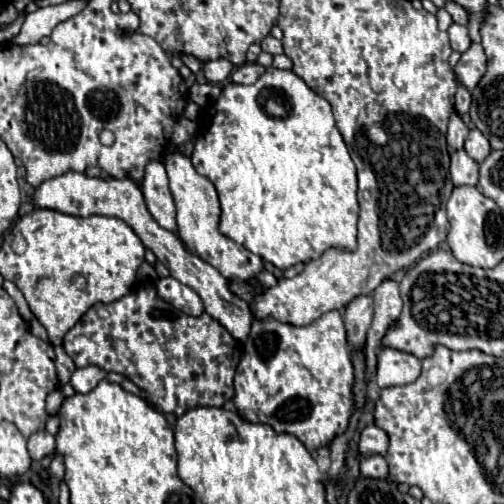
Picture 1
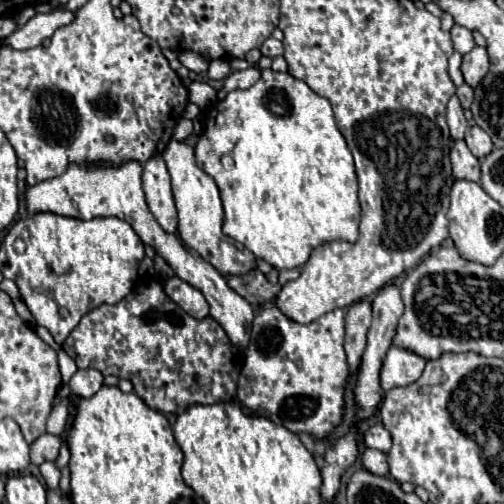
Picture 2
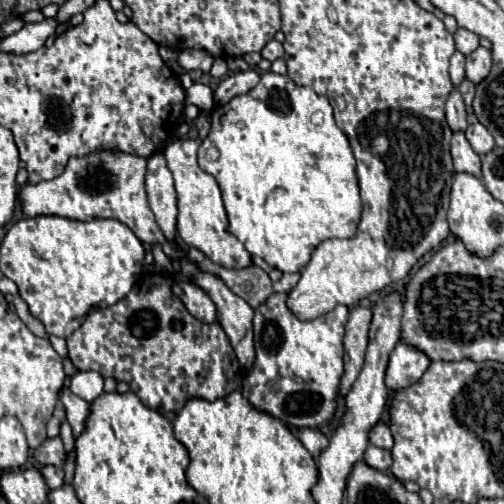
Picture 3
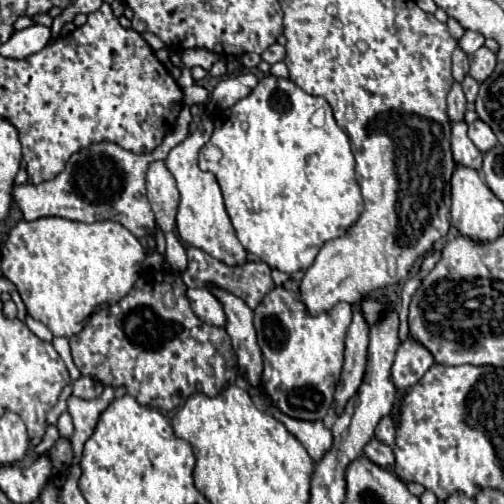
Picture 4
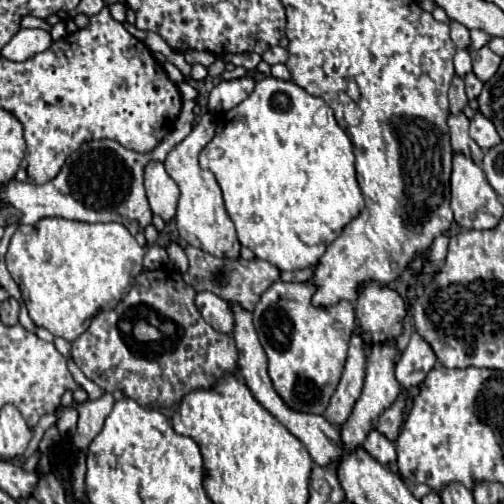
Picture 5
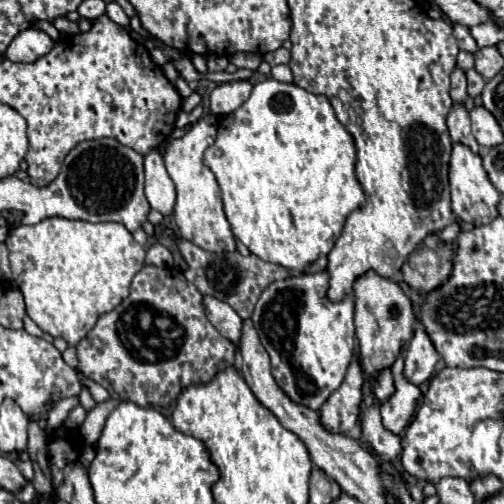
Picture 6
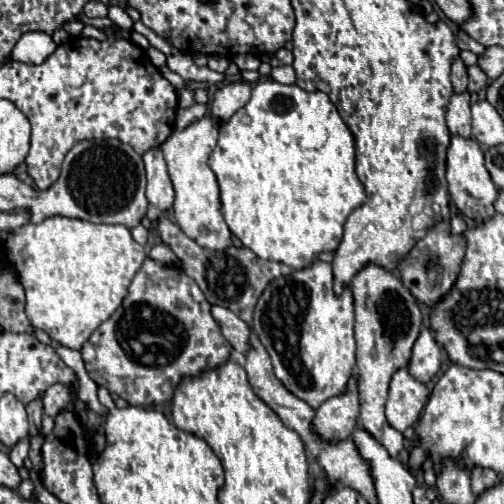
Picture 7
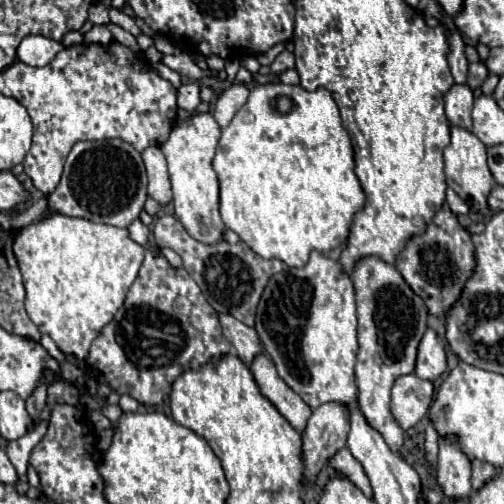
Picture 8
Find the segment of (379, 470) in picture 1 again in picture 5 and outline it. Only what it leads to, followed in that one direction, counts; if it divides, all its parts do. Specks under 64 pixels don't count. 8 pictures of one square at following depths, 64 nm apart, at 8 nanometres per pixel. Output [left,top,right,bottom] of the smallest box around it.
[362,430,396,466]

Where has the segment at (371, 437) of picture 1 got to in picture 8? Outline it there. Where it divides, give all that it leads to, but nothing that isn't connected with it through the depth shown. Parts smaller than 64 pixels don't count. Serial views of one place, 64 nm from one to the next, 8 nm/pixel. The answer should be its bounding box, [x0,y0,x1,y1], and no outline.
[390,374,434,430]

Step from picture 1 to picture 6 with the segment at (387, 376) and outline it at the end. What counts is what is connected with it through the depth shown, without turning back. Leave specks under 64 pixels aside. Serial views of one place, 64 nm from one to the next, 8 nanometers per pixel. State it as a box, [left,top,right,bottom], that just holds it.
[404,322,440,386]

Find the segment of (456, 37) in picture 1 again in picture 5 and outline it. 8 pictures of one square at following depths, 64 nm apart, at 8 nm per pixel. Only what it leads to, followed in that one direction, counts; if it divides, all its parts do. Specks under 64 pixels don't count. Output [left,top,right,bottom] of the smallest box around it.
[468,30,490,50]

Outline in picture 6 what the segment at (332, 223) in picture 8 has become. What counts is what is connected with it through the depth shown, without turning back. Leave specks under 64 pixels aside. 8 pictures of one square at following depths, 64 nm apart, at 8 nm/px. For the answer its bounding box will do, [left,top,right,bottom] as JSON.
[204,78,366,272]

